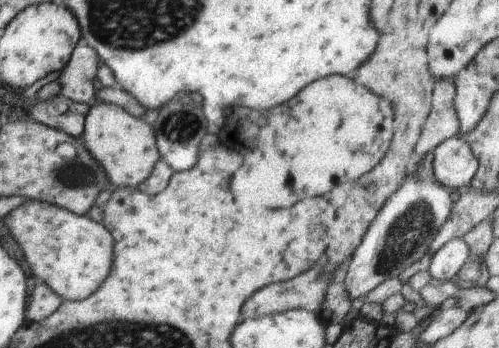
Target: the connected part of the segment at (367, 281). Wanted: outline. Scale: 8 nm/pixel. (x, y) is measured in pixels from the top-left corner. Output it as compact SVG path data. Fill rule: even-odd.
M428 152L414 169L410 168L404 181L400 182L397 190L384 202L361 238L360 245L354 249L344 281L352 300L365 295L371 288L389 278L398 278L398 274L405 268L419 262L428 252L431 239L436 237L452 206L451 194L435 178L433 152Z

